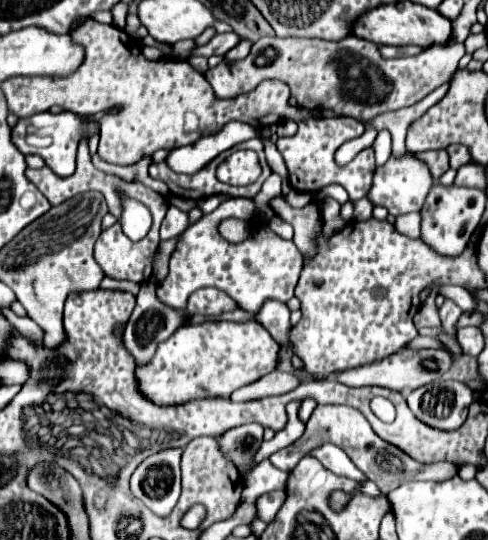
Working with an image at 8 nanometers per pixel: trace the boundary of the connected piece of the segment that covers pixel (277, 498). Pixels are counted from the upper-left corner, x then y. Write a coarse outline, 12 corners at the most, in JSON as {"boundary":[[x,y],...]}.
{"boundary":[[284,491],[256,499],[258,519],[270,523],[286,499]]}

